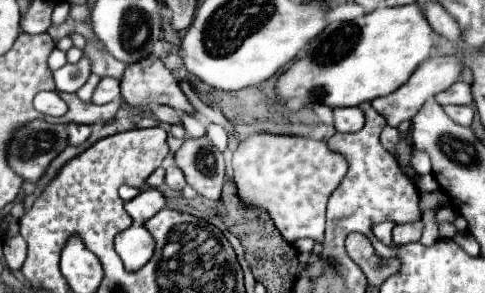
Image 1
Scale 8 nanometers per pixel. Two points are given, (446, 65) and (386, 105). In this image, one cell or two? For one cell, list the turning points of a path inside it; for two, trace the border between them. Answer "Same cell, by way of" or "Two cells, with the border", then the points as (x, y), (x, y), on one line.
Same cell, by way of (417, 93)

